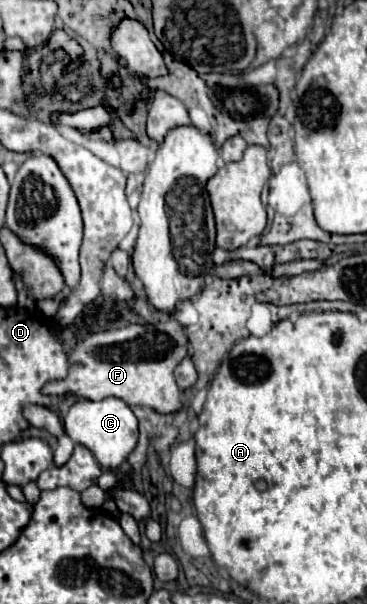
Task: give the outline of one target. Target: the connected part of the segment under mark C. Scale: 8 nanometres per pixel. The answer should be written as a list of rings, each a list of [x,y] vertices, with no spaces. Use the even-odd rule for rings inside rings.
[[[106,397],[102,401],[76,401],[64,417],[64,431],[74,443],[88,447],[104,469],[116,469],[138,443],[138,419],[118,397]]]

